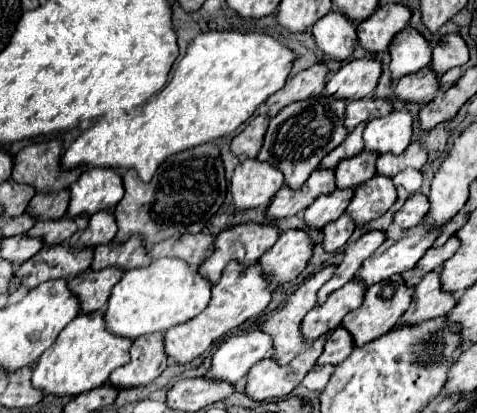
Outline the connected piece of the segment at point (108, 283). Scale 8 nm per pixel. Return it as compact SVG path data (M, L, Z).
M109 266L99 272L89 270L83 276L75 276L73 280L69 280L69 288L81 302L81 312L89 314L93 310L101 310L111 296L111 288L121 280L121 276L121 268Z

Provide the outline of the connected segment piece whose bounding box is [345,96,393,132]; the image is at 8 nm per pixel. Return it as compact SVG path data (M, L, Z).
M367 96L361 100L353 100L347 104L347 116L345 116L345 126L351 132L355 124L359 122L369 122L375 116L385 116L389 110L393 110L391 102L387 98L377 98L377 96Z

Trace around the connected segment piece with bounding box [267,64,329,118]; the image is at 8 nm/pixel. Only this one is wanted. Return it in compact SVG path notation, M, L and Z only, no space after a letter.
M315 64L315 66L295 74L293 78L289 78L287 84L267 100L269 116L271 118L277 116L291 102L305 100L305 98L309 98L313 94L321 94L323 88L325 88L327 72L329 72L329 68L325 64Z

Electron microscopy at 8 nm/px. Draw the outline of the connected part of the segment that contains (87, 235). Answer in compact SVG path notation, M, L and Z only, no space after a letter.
M99 210L91 216L89 226L83 232L77 232L73 236L73 246L83 248L83 246L99 246L99 244L107 244L115 238L117 234L117 224L115 224L115 216L113 212L105 212Z

